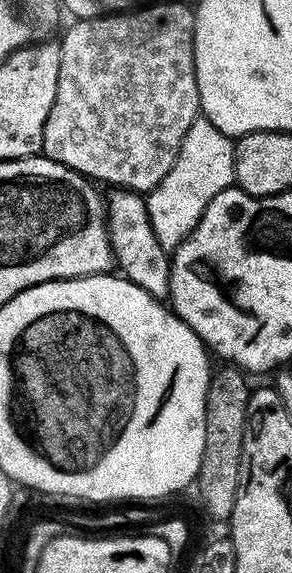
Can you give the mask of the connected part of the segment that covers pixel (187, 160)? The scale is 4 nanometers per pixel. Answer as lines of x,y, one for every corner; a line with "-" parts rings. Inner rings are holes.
200,118
189,126
185,138
181,142
181,150
165,178
153,191
146,193
147,213
149,222
153,226
153,234
157,234
157,242
168,250
178,248
179,244
190,232
195,229
201,214
205,214
205,206
221,194
221,190
232,187
235,184
235,145
232,137
226,136
217,126
213,126
206,118

